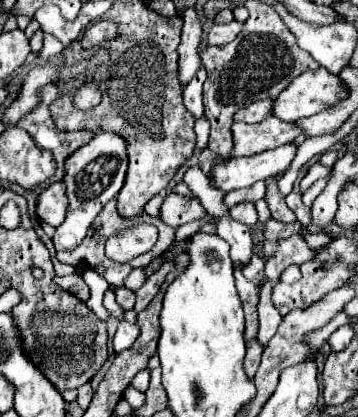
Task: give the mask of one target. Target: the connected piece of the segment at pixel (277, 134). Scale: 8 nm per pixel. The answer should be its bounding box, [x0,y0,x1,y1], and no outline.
[231,115,301,157]

